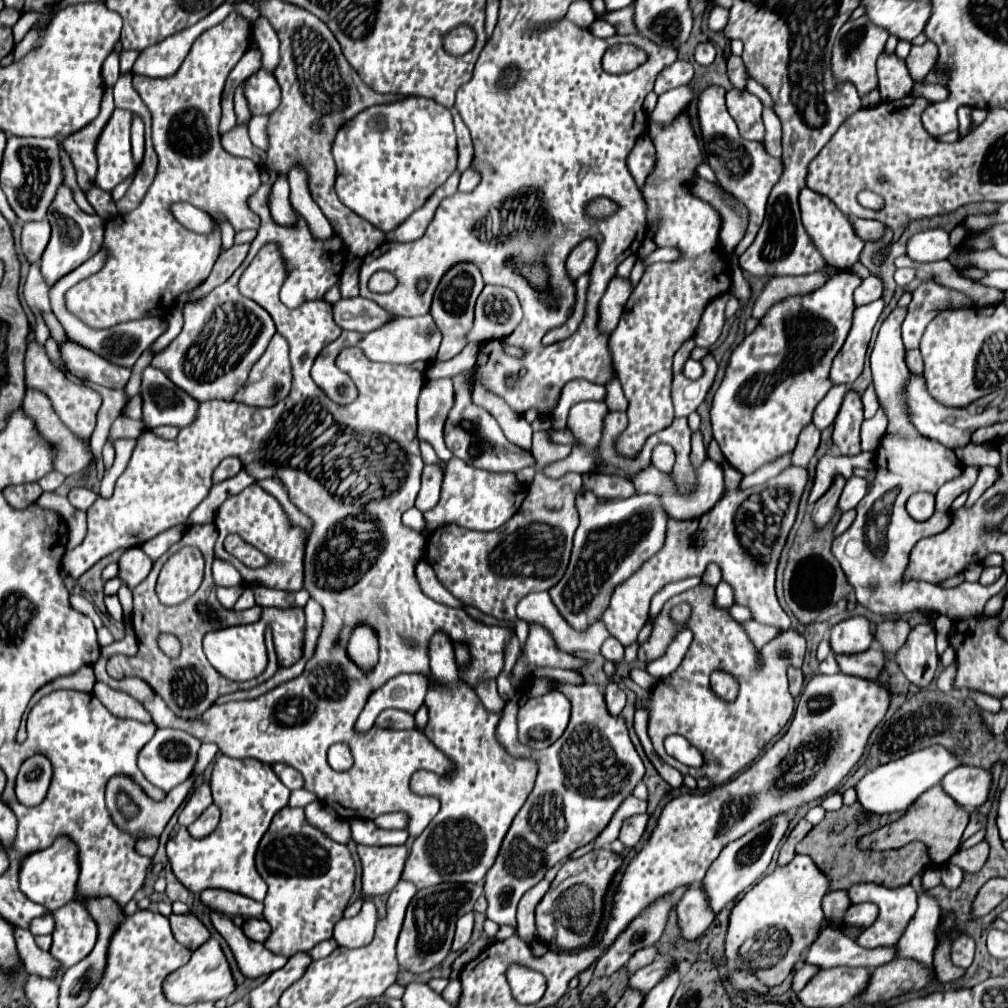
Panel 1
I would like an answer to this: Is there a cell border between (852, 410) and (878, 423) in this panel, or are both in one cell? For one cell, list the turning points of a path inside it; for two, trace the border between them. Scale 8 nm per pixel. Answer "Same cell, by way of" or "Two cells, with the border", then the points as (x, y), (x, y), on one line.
Two cells, with the border (863, 453), (860, 431), (864, 419)

